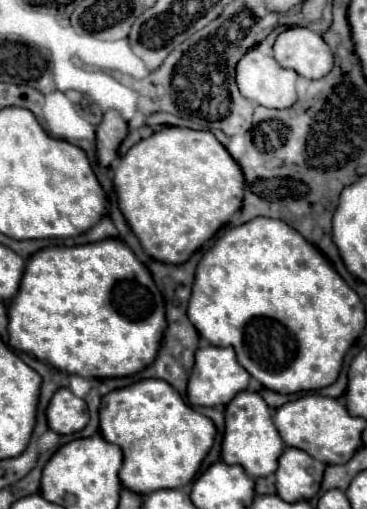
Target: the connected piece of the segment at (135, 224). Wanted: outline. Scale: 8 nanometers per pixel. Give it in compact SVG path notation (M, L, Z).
M164 126L120 158L114 188L118 206L146 254L166 264L182 264L242 206L244 176L214 134Z

